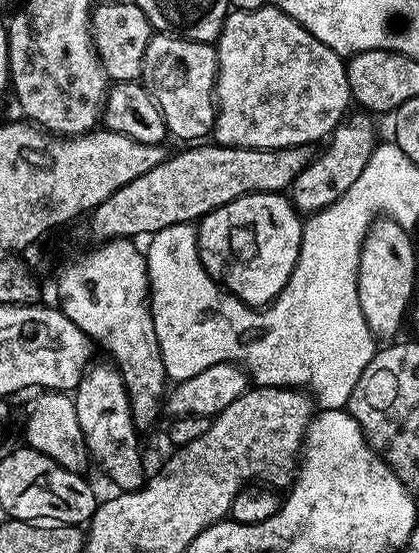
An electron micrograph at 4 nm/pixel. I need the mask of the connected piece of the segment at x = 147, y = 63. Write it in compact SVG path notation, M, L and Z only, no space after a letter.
M156 32L145 47L141 84L157 103L168 134L179 143L199 143L212 136L215 128L215 76L219 54L214 44L187 41L169 33Z

